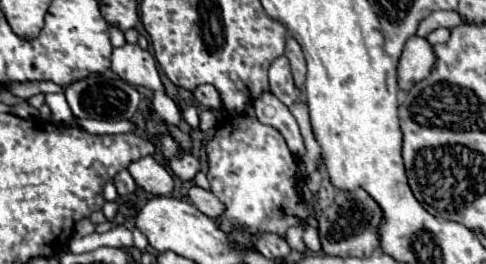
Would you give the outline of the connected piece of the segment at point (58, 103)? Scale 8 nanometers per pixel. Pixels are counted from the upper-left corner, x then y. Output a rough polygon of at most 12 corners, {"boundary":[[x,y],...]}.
{"boundary":[[44,93],[44,101],[58,125],[72,123],[64,93]]}

